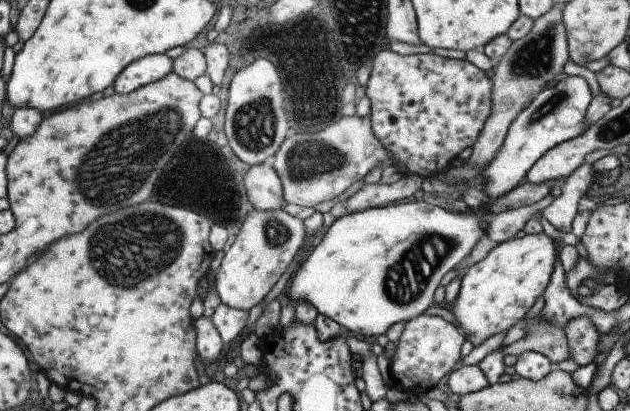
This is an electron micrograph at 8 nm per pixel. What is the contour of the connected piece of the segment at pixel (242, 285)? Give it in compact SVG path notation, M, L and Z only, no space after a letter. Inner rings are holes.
M283 209L249 211L215 272L215 293L221 304L247 311L260 303L285 273L305 235L303 221Z

